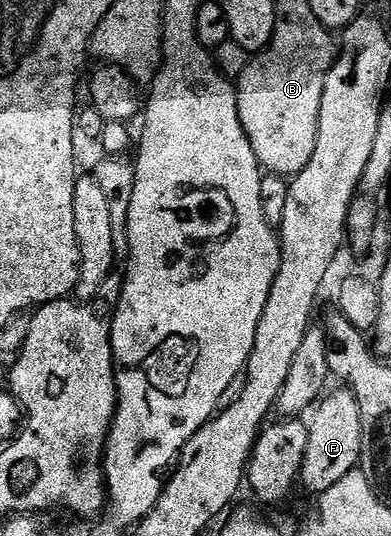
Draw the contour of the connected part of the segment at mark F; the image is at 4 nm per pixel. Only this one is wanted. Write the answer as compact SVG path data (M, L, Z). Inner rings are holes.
M350 388L329 389L317 401L307 419L308 439L306 452L302 456L299 485L313 496L325 494L342 476L357 469L362 452L362 416L358 412L358 400ZM312 417L312 418L311 418Z

